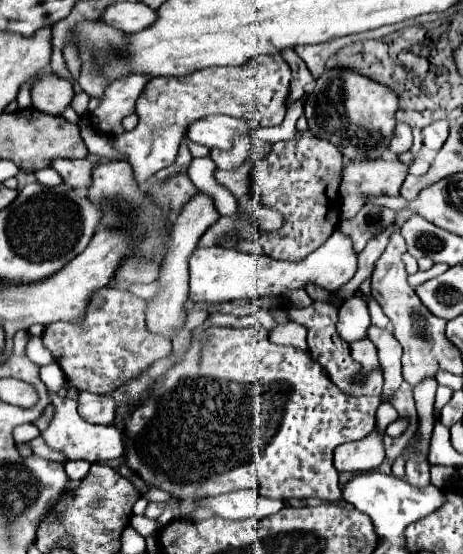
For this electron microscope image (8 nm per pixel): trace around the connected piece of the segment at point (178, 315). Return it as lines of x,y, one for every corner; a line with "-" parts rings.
196,193
180,211
180,215
174,221
174,229
172,229
172,239
168,245
168,253
162,261
162,271
158,281
162,283
162,289
158,291
158,295
150,301
148,309
146,309
146,327
150,333
162,335
164,339
172,341
176,331
184,327
184,303
188,301
188,257
190,253
196,249
200,237
204,235
204,231
216,223
220,219
220,213
216,211
214,199
206,193

